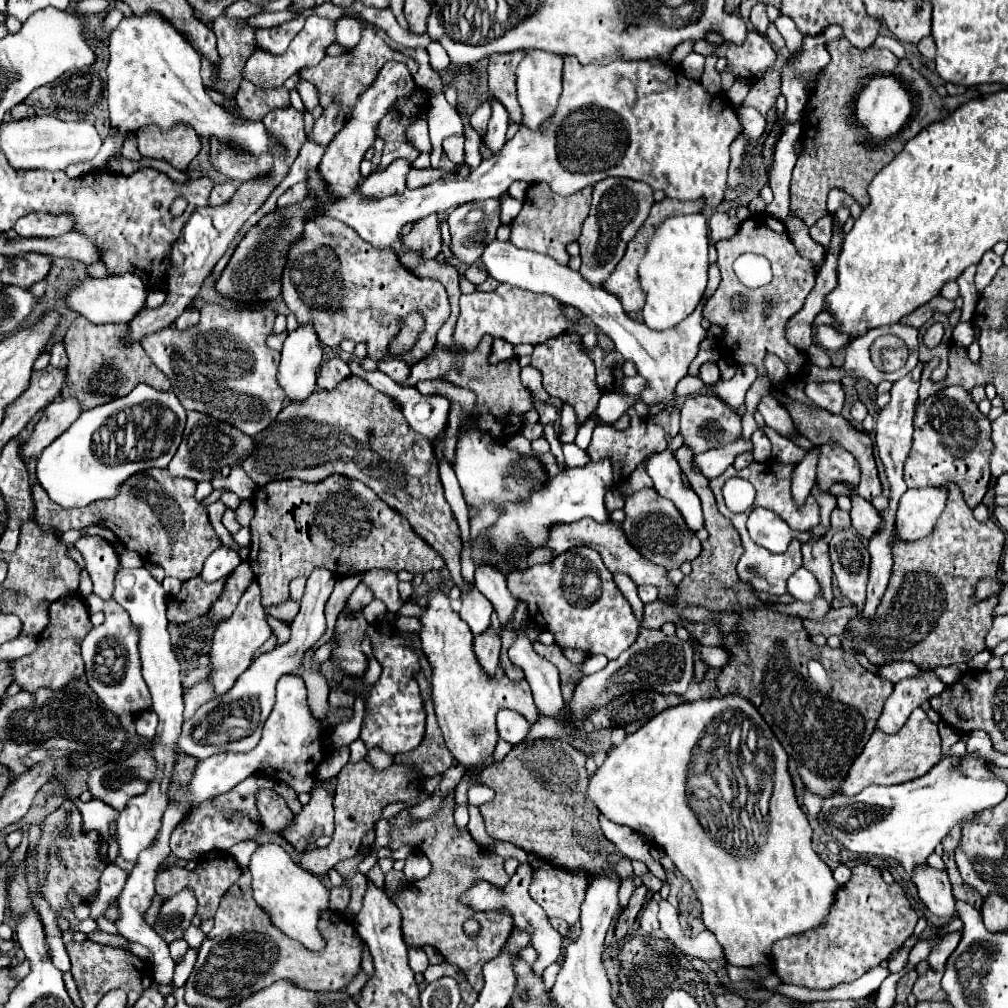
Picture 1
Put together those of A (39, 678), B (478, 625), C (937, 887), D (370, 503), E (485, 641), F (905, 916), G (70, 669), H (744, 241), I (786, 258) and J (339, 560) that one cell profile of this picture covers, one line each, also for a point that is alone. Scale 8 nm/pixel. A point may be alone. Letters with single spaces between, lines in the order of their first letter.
A G
B
C
D J
E
F
H I

